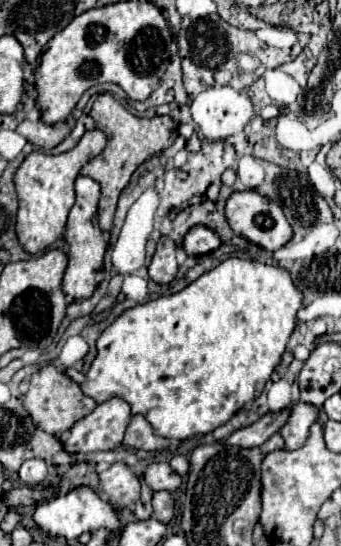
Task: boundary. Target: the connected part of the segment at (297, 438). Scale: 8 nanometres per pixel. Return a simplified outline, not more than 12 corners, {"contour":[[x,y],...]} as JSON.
{"contour":[[291,404],[289,422],[281,428],[285,450],[305,444],[317,420],[317,408]]}

